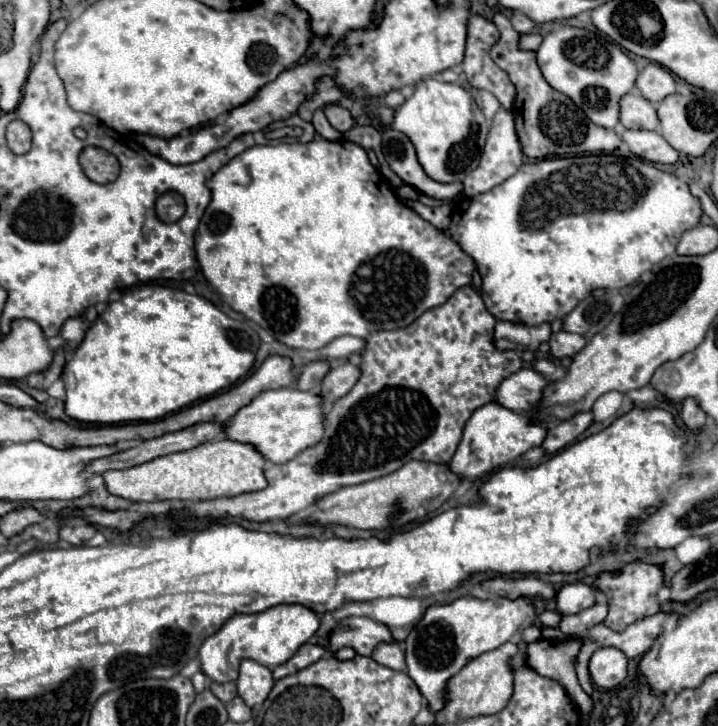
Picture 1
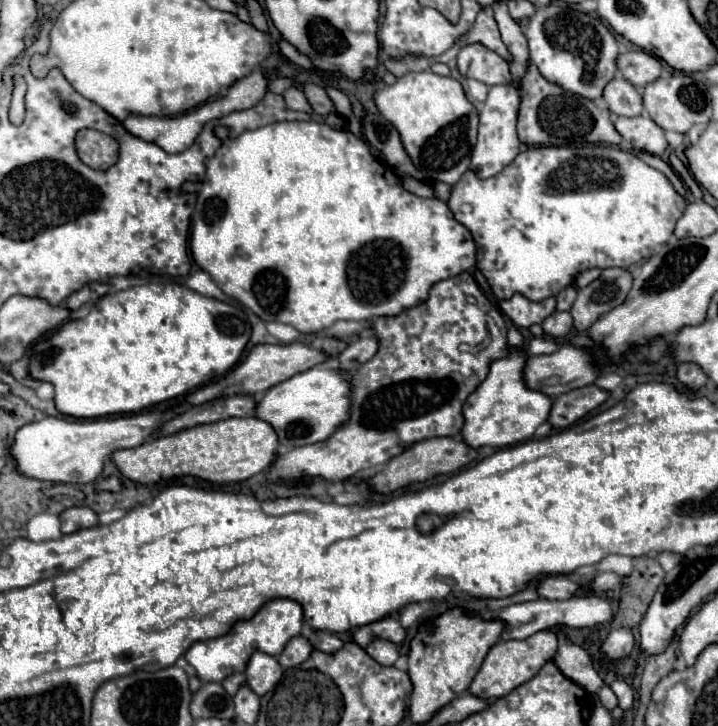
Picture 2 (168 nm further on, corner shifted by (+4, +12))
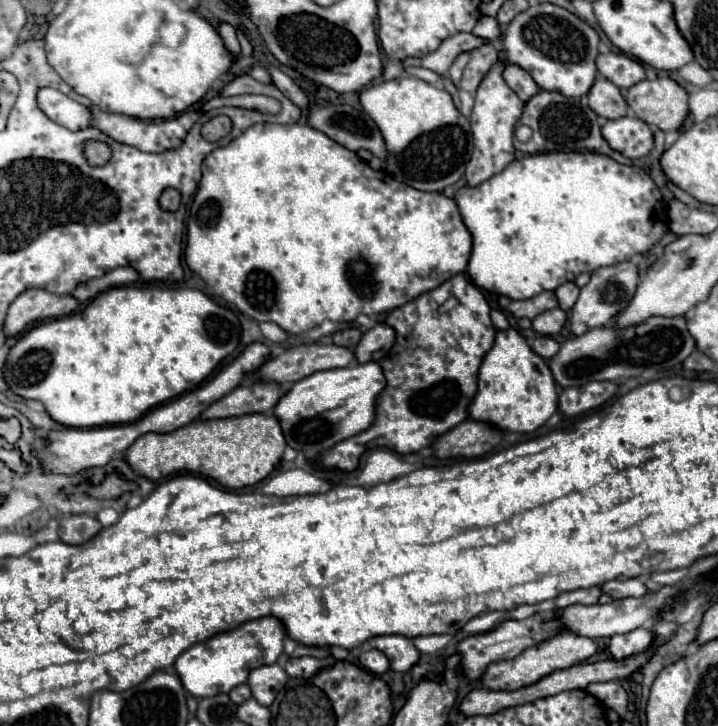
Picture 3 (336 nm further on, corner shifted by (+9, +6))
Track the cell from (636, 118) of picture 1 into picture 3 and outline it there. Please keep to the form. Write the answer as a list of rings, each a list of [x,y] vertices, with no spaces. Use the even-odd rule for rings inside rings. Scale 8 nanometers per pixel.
[[[598,76],[594,86],[590,88],[588,100],[590,100],[590,108],[602,118],[616,120],[628,114],[628,104],[620,88],[602,76]]]

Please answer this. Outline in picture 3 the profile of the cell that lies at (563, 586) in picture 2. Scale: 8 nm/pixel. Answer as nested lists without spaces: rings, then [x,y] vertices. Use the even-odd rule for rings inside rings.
[[[598,586],[580,588],[580,590],[570,590],[570,592],[560,594],[558,598],[554,598],[554,602],[556,602],[558,608],[566,608],[566,606],[572,606],[572,604],[596,604],[600,594],[602,592],[600,592]]]

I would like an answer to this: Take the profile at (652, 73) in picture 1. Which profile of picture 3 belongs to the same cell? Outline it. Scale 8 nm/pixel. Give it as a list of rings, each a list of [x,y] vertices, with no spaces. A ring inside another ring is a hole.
[[[612,52],[600,54],[596,66],[604,78],[614,82],[622,90],[626,90],[646,78],[644,66],[638,60],[628,58],[626,54],[612,54]]]

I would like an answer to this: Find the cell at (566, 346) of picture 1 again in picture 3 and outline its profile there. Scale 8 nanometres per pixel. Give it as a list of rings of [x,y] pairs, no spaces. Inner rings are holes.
[[[560,308],[546,310],[532,320],[532,328],[542,336],[556,336],[564,328],[564,324],[566,324],[566,312],[562,312]]]

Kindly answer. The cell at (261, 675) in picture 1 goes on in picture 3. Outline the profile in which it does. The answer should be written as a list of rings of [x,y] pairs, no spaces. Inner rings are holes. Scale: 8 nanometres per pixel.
[[[278,664],[258,666],[248,676],[248,686],[252,690],[252,696],[262,706],[270,706],[270,702],[274,700],[274,696],[285,687],[287,682],[288,674]],[[274,690],[276,690],[276,694],[274,694]]]

